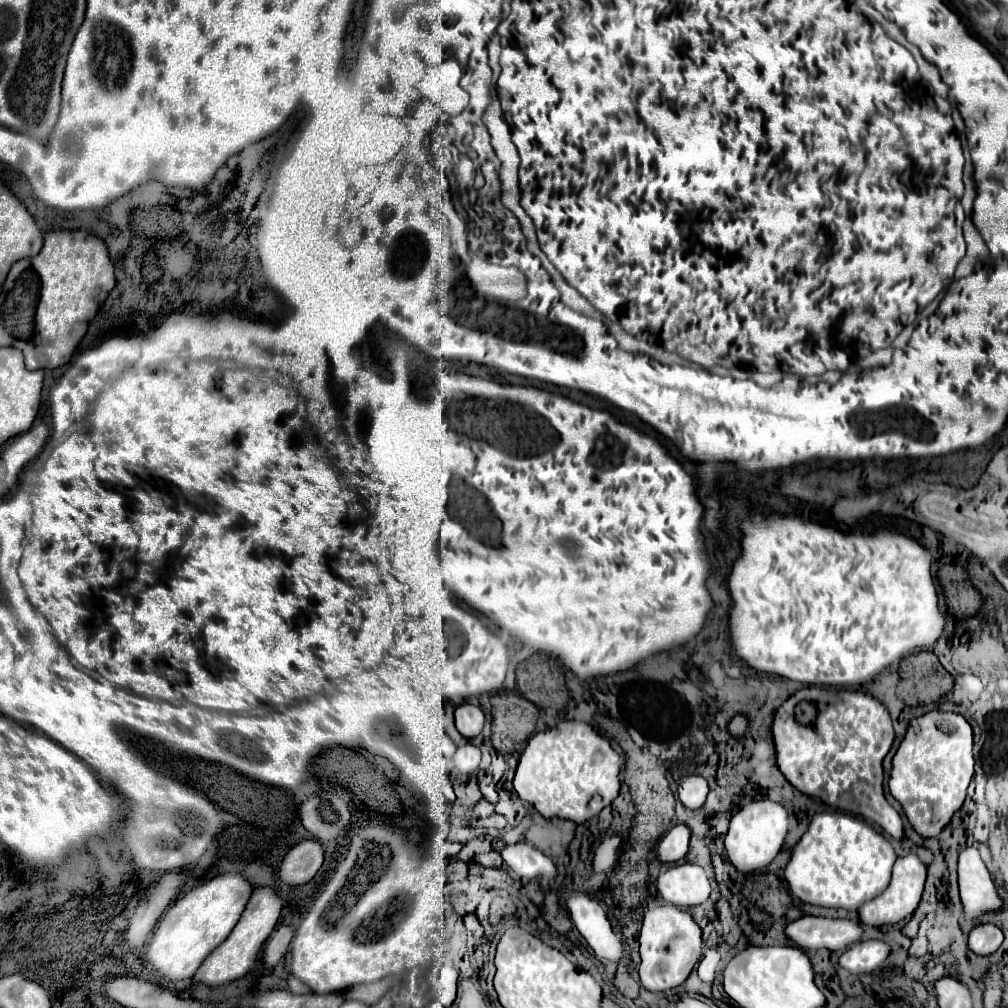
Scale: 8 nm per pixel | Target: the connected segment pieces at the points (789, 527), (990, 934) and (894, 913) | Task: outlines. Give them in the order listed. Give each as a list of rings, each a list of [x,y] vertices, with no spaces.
[[[755,516],[751,522],[741,524],[743,530],[743,554],[741,558],[733,564],[733,572],[729,578],[729,588],[731,588],[731,598],[733,598],[733,612],[731,612],[731,644],[737,650],[737,654],[753,668],[769,674],[777,674],[801,684],[813,684],[813,686],[838,686],[856,687],[877,676],[883,668],[889,664],[900,660],[903,656],[913,652],[915,649],[924,650],[935,642],[945,624],[945,614],[939,608],[939,594],[937,588],[931,580],[931,554],[919,546],[915,540],[905,538],[901,534],[889,534],[889,532],[879,532],[873,536],[863,536],[863,534],[847,534],[843,536],[837,530],[823,528],[817,524],[803,522],[799,518],[781,518],[781,516],[771,516],[771,518],[761,518]]]
[[[991,922],[975,926],[969,934],[969,948],[981,956],[993,954],[1001,946],[1001,942],[1003,942],[1003,932],[999,926]]]
[[[915,854],[897,858],[897,862],[895,862],[895,866],[893,866],[893,878],[891,878],[891,884],[887,886],[887,890],[885,890],[883,894],[879,894],[877,898],[865,902],[865,904],[859,908],[859,918],[861,918],[861,922],[867,924],[867,926],[897,924],[897,922],[901,922],[903,918],[907,918],[909,914],[913,914],[915,908],[917,908],[917,904],[919,904],[919,900],[921,900],[921,894],[923,894],[925,874],[927,874],[927,868],[925,868],[925,864],[923,864]]]

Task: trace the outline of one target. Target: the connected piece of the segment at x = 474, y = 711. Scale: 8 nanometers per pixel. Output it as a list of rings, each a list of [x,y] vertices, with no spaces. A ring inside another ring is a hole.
[[[473,704],[457,706],[455,726],[463,738],[471,740],[471,738],[479,736],[483,730],[483,722],[485,722],[485,714],[477,706],[473,706]]]

